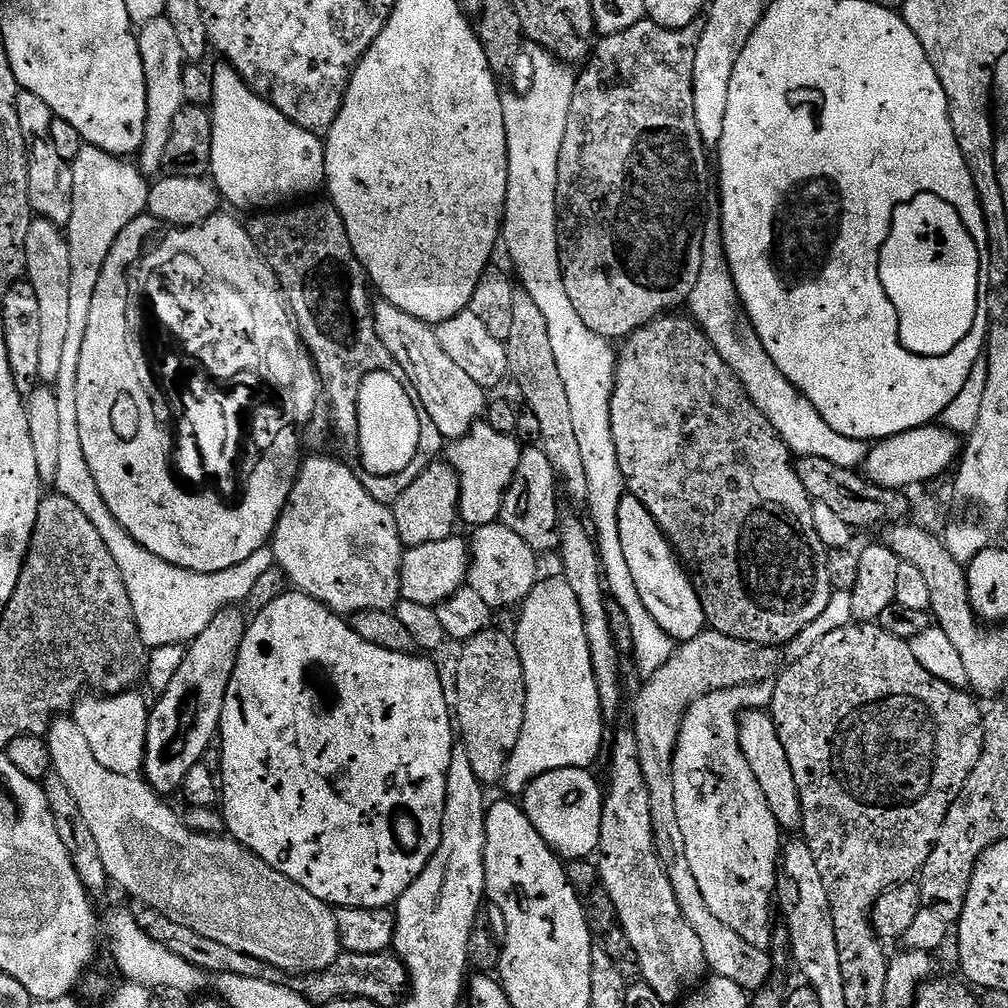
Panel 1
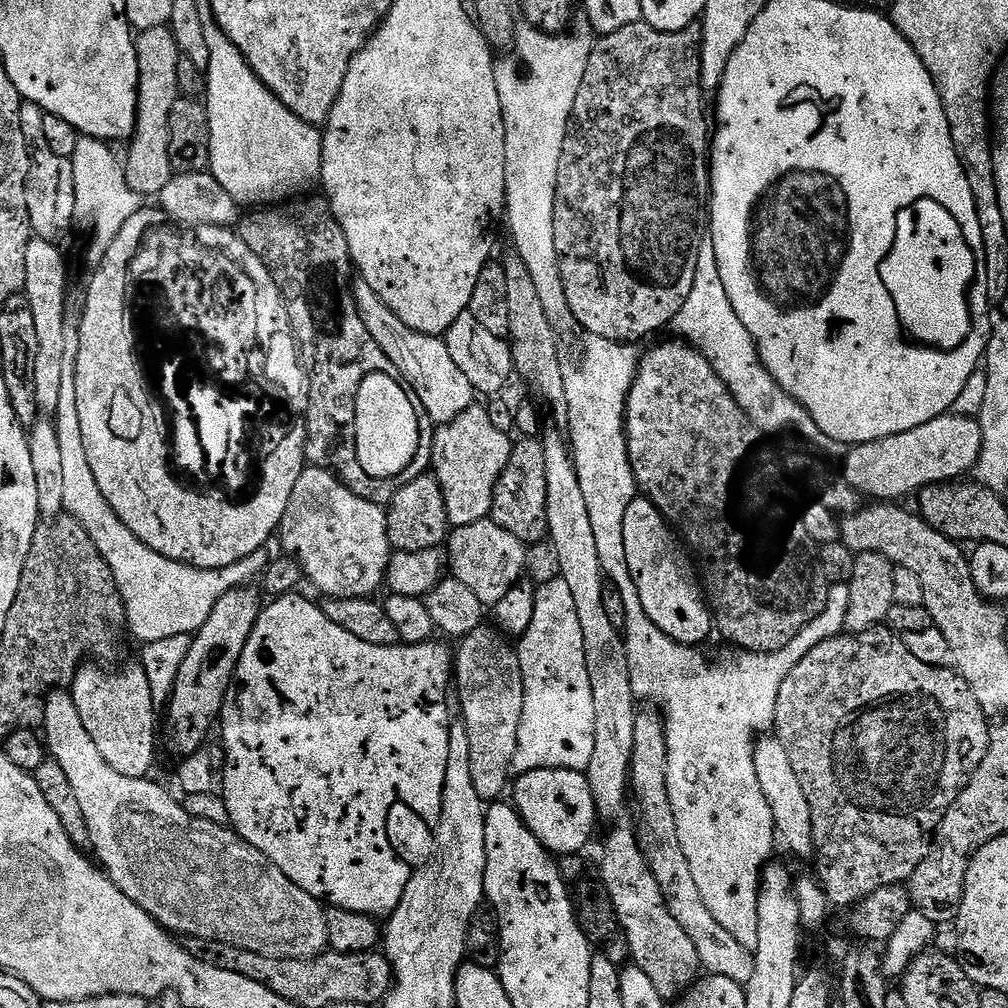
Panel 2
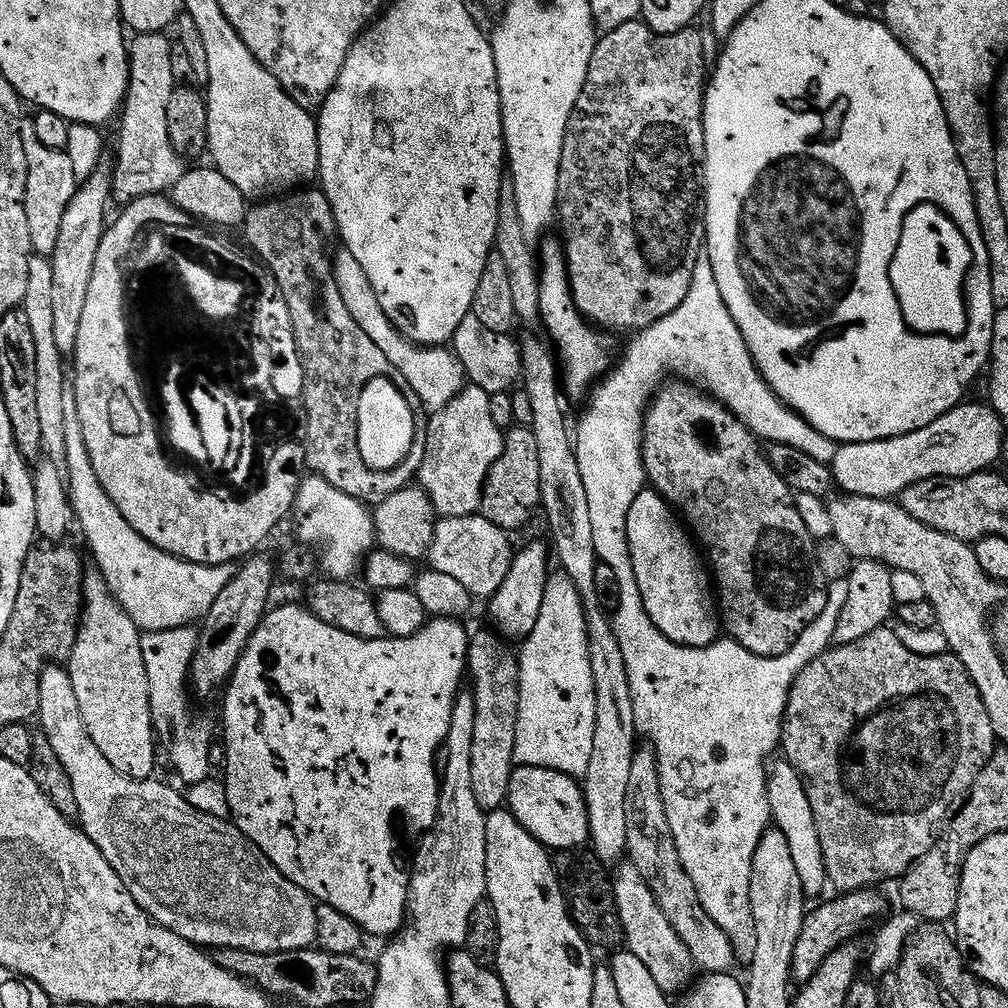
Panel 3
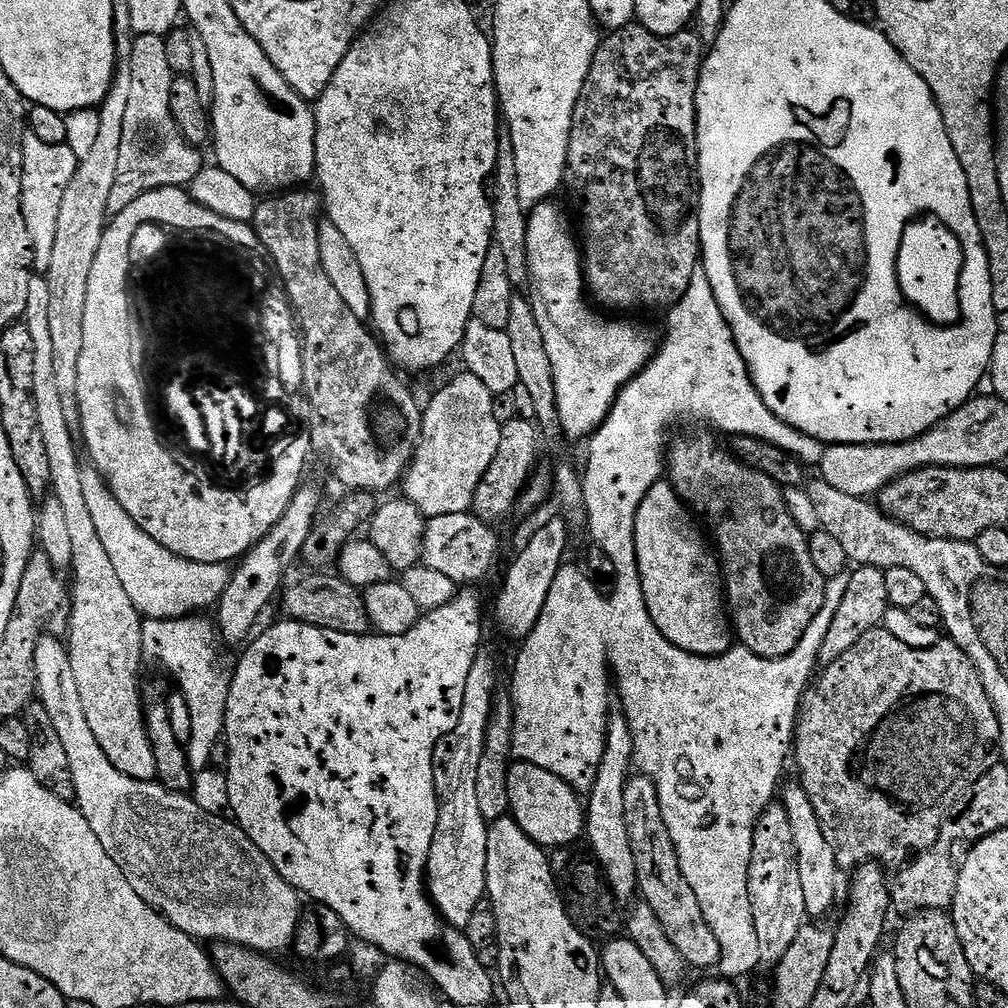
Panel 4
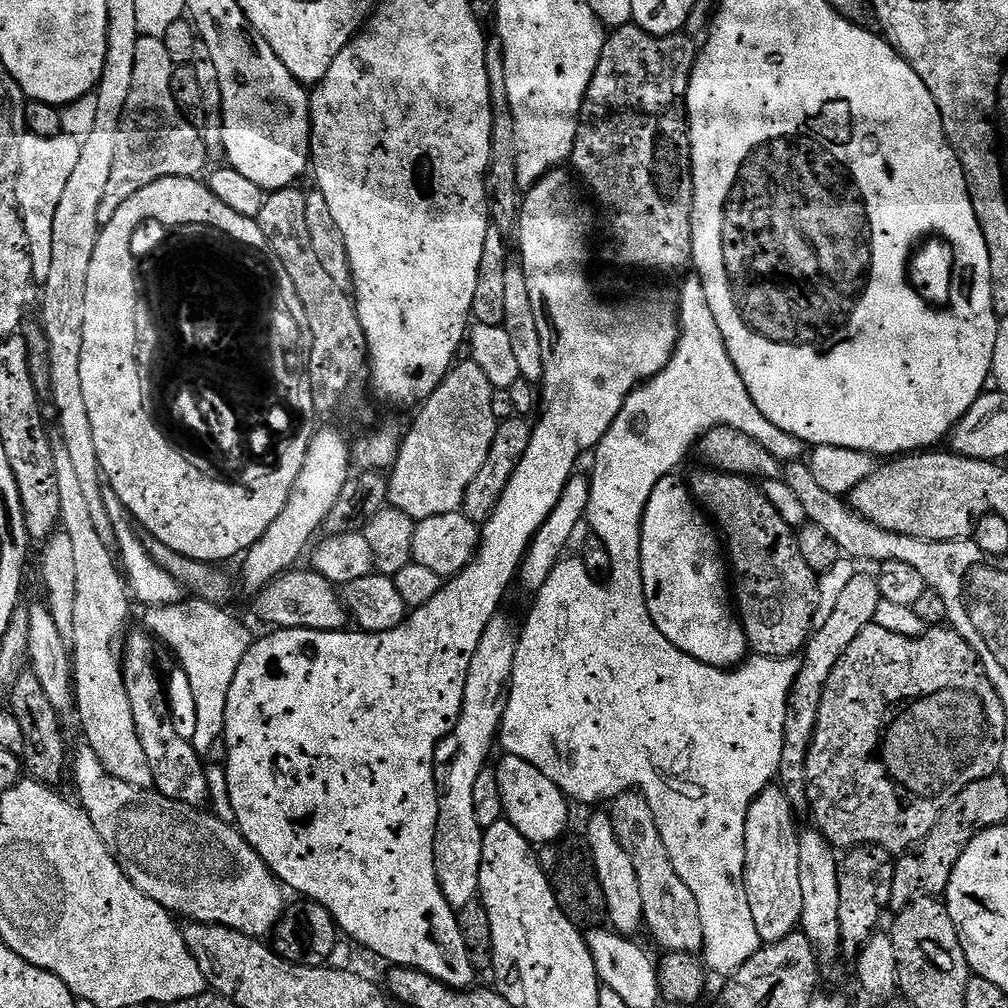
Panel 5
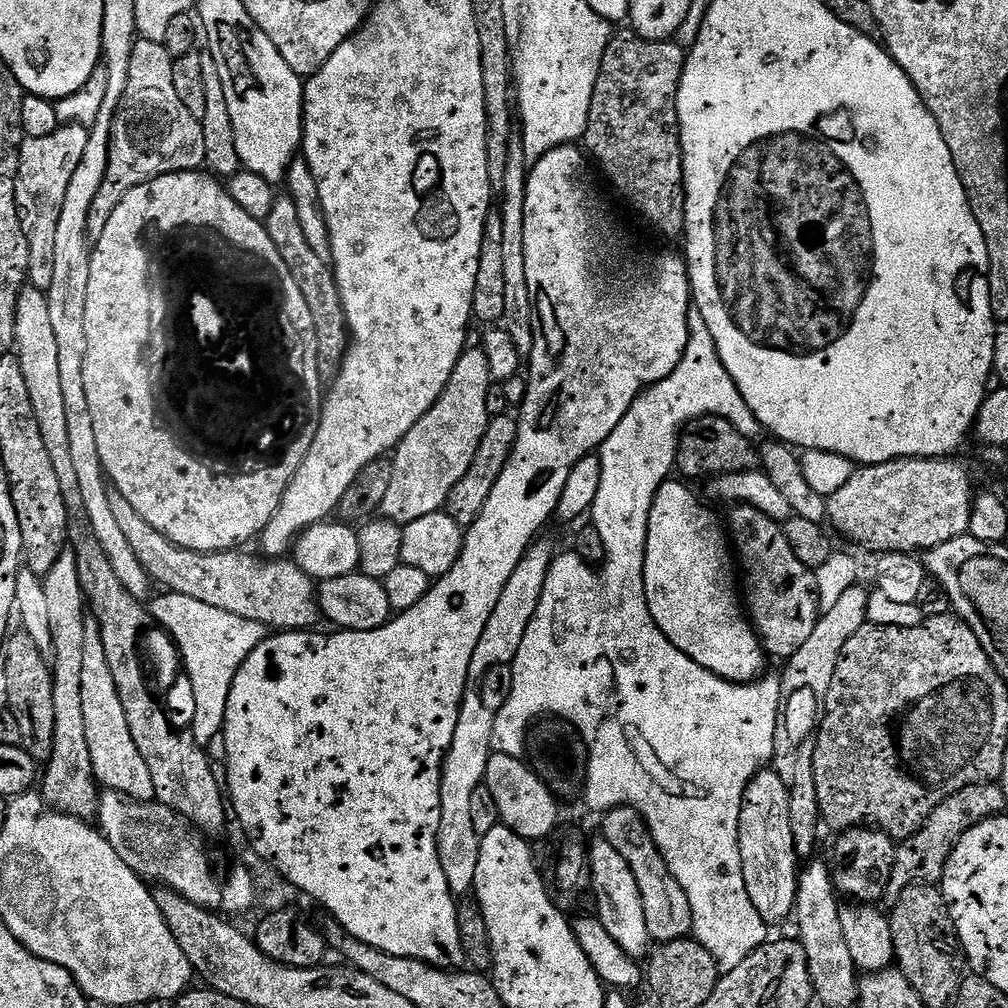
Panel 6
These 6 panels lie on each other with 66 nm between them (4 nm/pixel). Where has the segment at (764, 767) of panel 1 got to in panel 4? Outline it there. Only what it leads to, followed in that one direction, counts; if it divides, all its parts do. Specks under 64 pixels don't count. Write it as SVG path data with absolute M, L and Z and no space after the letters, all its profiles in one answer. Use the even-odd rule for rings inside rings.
M792 782L792 785L786 788L782 792L782 803L794 833L798 879L802 882L802 899L806 901L806 913L812 918L824 918L836 904L836 879L842 876L842 869L836 865L834 849L830 842L826 842L826 834L822 834L818 814L814 814L814 805L811 804L806 790L799 782Z

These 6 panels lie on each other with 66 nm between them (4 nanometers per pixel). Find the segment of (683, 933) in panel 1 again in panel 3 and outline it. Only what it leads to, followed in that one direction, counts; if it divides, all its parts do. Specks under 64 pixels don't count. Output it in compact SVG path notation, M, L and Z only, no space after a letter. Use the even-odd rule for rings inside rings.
M630 862L621 863L615 869L612 889L618 902L618 914L622 918L627 951L633 952L650 969L650 974L654 974L654 982L662 986L664 993L683 993L697 975L696 963L690 958L690 950L686 950L682 938L678 938L674 926L670 926L666 914L662 914L662 906L658 906L658 898L654 898L650 886L646 886L642 874L638 874Z

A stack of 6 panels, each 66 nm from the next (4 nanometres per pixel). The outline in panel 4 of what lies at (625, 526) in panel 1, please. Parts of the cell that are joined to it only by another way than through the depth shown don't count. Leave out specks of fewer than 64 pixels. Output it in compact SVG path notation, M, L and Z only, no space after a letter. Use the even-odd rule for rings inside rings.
M667 479L650 486L634 522L638 574L646 610L668 641L695 656L721 656L734 644L722 591L722 564L695 523L688 505Z

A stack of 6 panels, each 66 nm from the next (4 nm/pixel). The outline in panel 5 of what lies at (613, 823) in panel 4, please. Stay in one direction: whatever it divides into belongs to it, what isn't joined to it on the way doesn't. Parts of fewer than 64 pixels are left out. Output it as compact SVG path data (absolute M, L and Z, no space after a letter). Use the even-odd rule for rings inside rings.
M607 811L596 812L588 824L587 851L598 874L598 882L602 882L602 894L606 894L608 907L607 923L612 931L629 938L641 931L644 923L642 910L642 890L638 890L638 870L634 870L634 862L630 862L630 854L622 850L622 842L618 842L618 834L614 834L611 815Z

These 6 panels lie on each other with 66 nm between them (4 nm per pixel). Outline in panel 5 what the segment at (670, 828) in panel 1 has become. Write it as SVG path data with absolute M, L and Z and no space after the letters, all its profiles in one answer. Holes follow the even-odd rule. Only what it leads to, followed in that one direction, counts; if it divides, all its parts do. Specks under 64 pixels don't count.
M624 792L610 804L610 815L614 834L622 842L622 850L630 854L634 870L638 870L638 890L642 890L643 927L664 947L665 953L690 952L700 954L704 951L702 934L702 914L698 914L698 902L690 894L690 886L678 878L670 854L666 854L666 842L658 834L658 822L654 822L654 810L641 792Z

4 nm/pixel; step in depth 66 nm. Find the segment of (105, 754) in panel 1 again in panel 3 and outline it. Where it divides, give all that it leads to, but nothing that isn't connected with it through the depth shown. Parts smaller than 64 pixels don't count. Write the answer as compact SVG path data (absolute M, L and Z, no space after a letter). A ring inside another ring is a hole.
M89 571L84 577L84 611L66 667L94 746L106 754L106 762L114 770L132 780L153 779L156 768L150 678L146 678L146 661L142 659L141 635L140 627L117 602L103 573Z

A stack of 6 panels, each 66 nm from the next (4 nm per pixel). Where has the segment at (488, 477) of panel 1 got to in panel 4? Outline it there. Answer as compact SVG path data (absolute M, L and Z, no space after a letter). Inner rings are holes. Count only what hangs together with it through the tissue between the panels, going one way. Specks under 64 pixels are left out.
M464 370L461 373L429 402L428 408L426 404L423 409L420 442L416 446L416 453L412 455L412 463L407 466L402 477L403 499L418 506L426 518L469 511L474 502L474 490L478 490L482 474L490 470L490 462L494 462L500 449L498 442L502 439L502 430L498 418L494 418L494 395L472 372Z

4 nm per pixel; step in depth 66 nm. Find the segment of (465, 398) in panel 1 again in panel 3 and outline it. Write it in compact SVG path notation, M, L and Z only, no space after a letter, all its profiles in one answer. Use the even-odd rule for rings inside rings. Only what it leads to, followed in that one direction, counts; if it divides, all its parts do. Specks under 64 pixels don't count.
M341 247L339 251L332 257L334 282L338 282L338 291L342 293L354 322L358 322L358 327L373 340L374 346L378 346L378 350L390 358L390 366L394 366L398 374L410 382L414 394L418 394L425 409L444 408L466 387L464 368L456 359L454 351L444 346L426 348L410 343L390 322L390 318L386 318L382 302L378 302L378 294L374 294L374 286L370 286L370 278L366 278L366 270L362 270L358 258L354 258L354 254L350 254L346 247Z

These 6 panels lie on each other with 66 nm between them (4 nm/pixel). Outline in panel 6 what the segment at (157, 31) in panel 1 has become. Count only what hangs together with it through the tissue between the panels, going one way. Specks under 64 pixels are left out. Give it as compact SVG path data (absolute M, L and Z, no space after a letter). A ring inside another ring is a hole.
M137 39L134 50L130 54L130 78L126 81L126 92L122 94L122 102L118 106L118 114L112 127L110 142L110 162L106 166L106 178L102 178L102 186L94 203L90 206L88 219L88 239L96 241L102 238L102 230L106 230L106 222L110 222L110 214L118 207L118 202L134 190L134 186L142 186L159 176L175 172L194 172L205 167L206 138L201 120L194 118L186 106L182 106L178 98L178 89L174 86L174 57L171 56L163 43Z

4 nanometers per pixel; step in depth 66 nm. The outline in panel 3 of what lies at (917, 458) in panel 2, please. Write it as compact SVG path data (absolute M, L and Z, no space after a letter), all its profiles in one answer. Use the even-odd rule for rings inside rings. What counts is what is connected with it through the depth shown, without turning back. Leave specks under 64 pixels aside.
M961 402L942 418L930 422L930 426L922 426L922 430L914 430L910 434L902 434L894 438L886 438L878 442L858 442L857 444L841 444L836 449L836 456L830 465L835 487L849 496L865 496L890 500L899 497L910 486L930 478L966 478L979 472L989 471L992 463L1000 456L1004 448L1004 432L1006 426L1000 416L987 403L968 404Z

